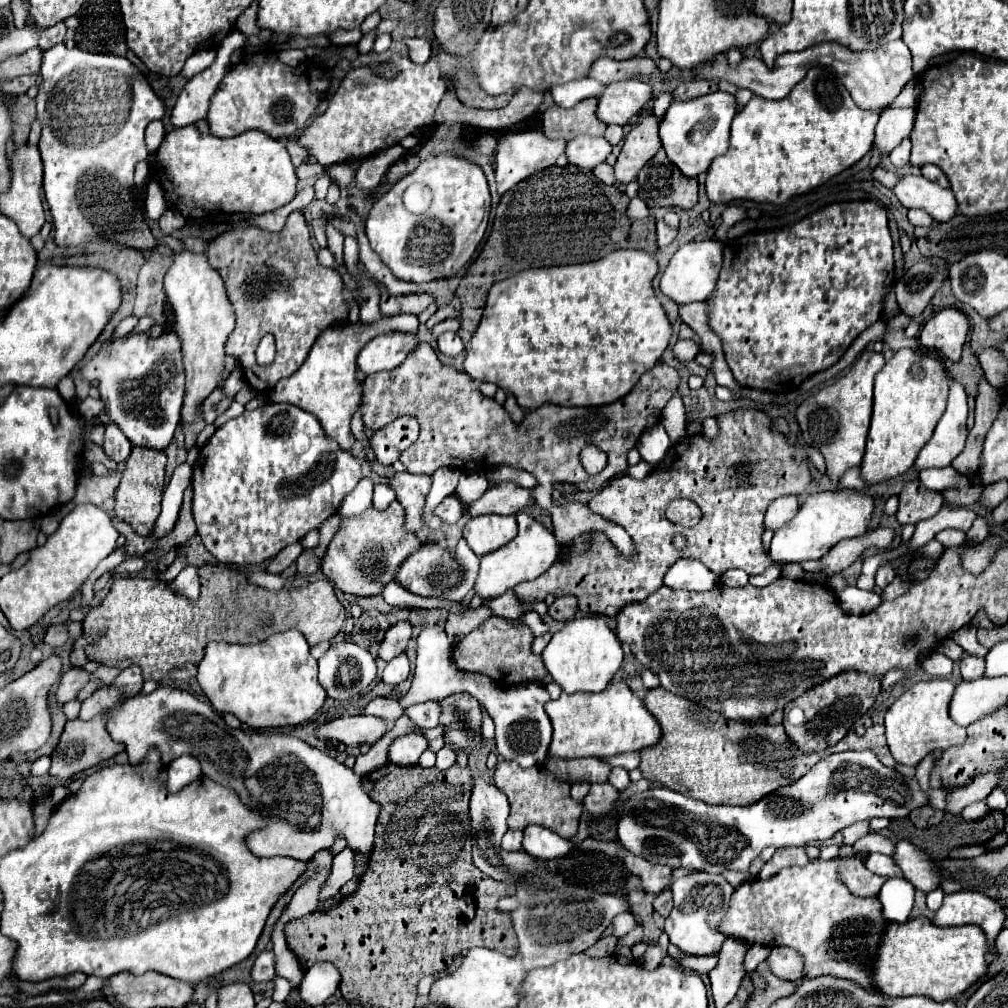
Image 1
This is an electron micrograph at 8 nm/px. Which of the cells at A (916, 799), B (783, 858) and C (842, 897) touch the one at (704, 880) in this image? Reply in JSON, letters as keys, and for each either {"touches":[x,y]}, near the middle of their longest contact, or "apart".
{"A":{"touches":[708,872]},"B":"apart","C":{"touches":[725,915]}}

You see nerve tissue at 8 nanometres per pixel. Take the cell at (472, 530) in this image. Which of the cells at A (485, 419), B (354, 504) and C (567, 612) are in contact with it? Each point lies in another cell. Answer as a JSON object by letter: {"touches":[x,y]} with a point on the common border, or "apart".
{"A":"apart","B":"apart","C":"apart"}

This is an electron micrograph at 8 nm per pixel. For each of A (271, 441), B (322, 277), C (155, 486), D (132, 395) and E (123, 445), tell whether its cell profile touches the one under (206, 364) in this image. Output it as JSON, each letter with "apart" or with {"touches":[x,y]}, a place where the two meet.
{"A":"apart","B":{"touches":[228,297]},"C":"apart","D":{"touches":[184,372]},"E":"apart"}

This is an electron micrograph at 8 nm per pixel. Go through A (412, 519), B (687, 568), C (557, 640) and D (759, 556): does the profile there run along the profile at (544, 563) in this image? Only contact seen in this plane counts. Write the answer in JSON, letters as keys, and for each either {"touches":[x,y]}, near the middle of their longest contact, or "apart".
{"A":"apart","B":"apart","C":"apart","D":{"touches":[538,576]}}

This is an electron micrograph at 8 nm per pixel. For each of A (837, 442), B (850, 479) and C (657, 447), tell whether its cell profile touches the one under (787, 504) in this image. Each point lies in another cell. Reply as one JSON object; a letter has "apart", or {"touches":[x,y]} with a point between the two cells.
{"A":"apart","B":"apart","C":"apart"}

